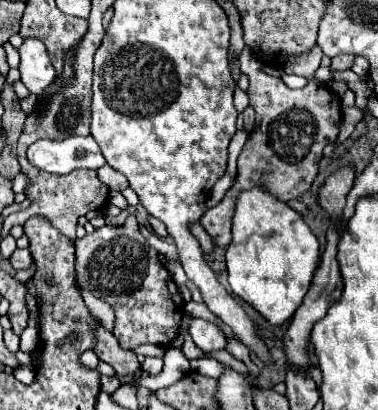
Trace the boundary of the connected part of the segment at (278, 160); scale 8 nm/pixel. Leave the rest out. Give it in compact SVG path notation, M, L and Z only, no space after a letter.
M315 45L307 53L297 55L297 63L305 63L301 67L307 68L300 68L299 65L283 67L285 73L307 79L307 85L303 89L287 89L287 85L279 77L265 75L265 71L261 71L261 63L249 47L241 51L239 67L241 73L249 77L247 95L249 105L255 109L255 125L249 141L245 143L237 159L237 181L233 189L227 191L227 195L217 207L207 209L201 219L201 225L215 239L217 247L227 247L231 243L231 219L235 211L235 201L243 189L251 189L263 179L265 191L269 191L279 201L291 201L311 187L317 175L323 149L337 139L341 125L341 99L331 91L329 85L315 79L315 71L319 69L321 57L323 53Z

